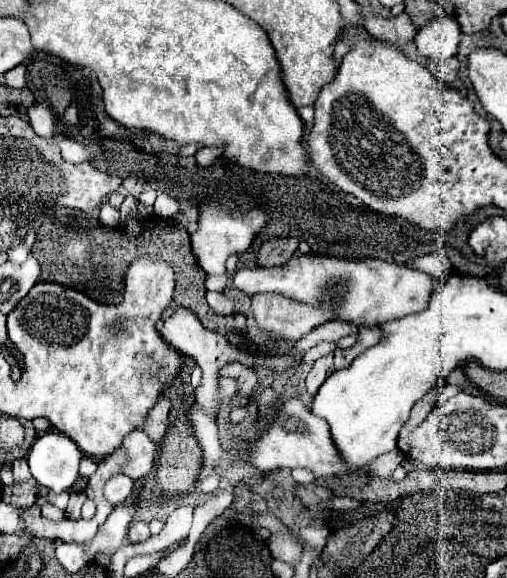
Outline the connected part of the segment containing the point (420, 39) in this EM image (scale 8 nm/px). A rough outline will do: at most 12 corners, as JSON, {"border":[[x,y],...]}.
{"border":[[438,16],[414,42],[422,56],[456,54],[462,32],[456,18]]}

